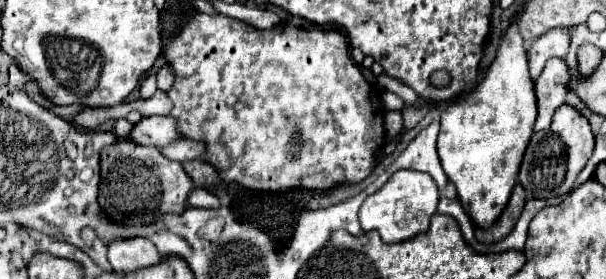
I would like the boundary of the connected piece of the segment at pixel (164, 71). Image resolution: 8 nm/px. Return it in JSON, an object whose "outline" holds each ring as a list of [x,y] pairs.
{"outline":[[[164,65],[160,71],[158,71],[158,87],[162,89],[162,91],[168,91],[170,87],[172,87],[172,81],[174,81],[174,73],[172,73],[172,69],[168,67],[168,65]]]}

